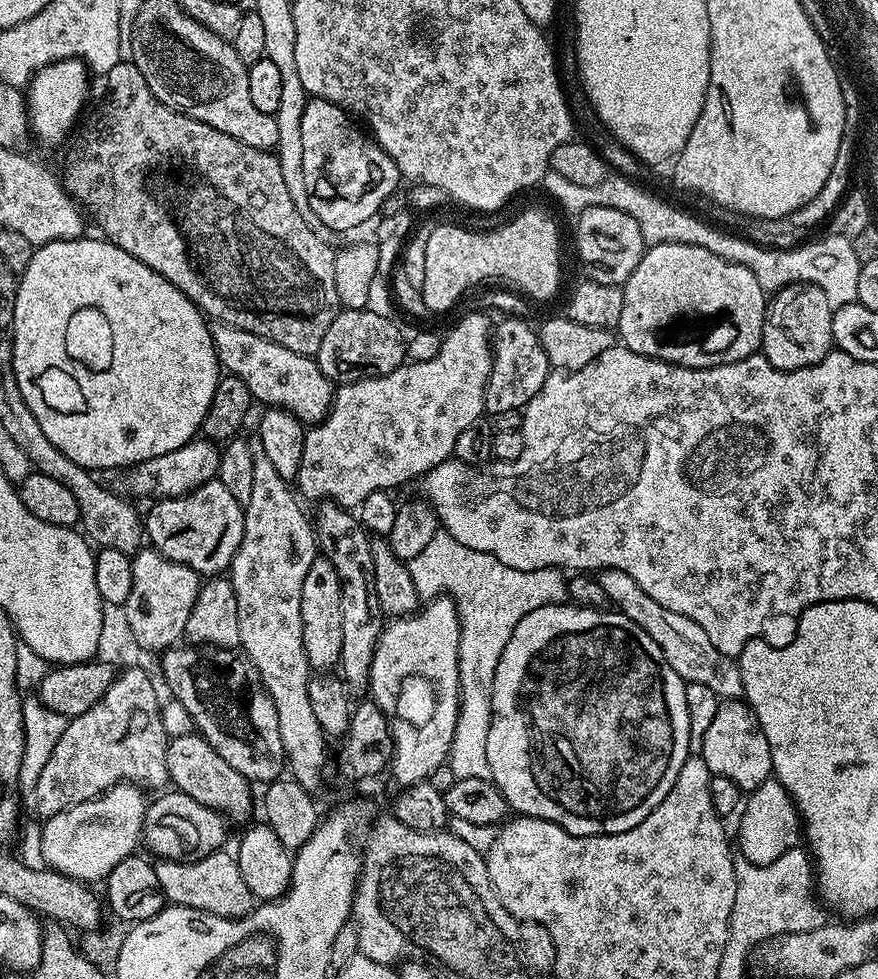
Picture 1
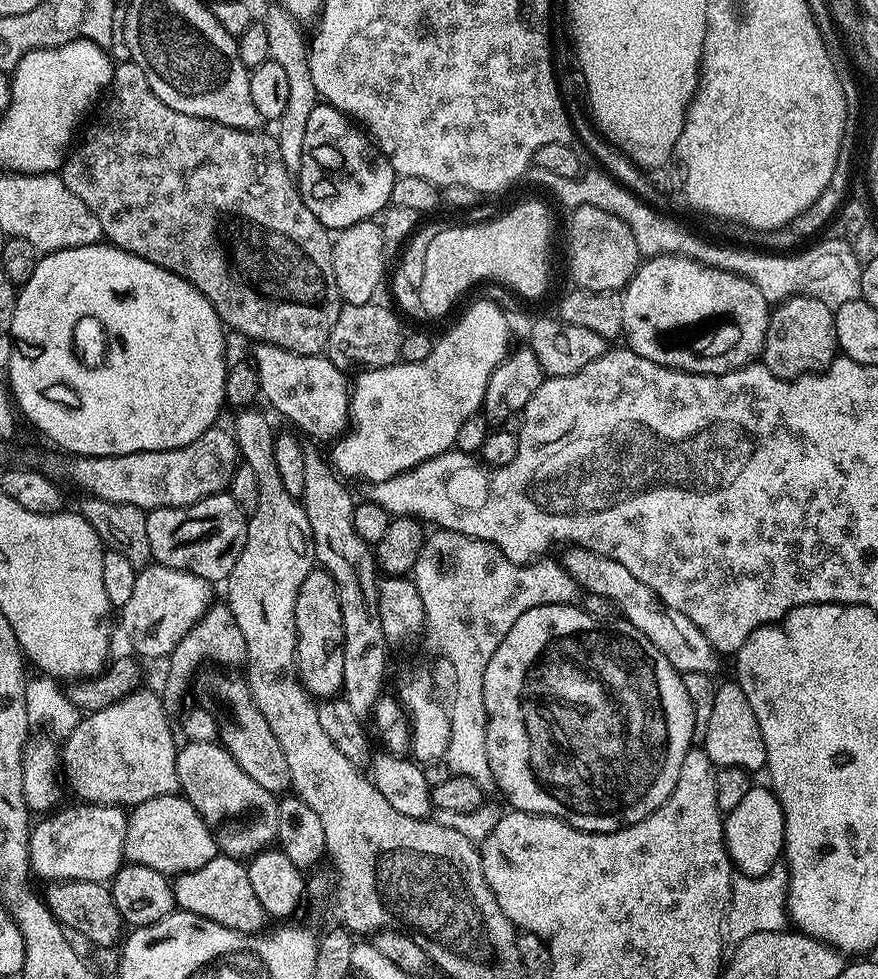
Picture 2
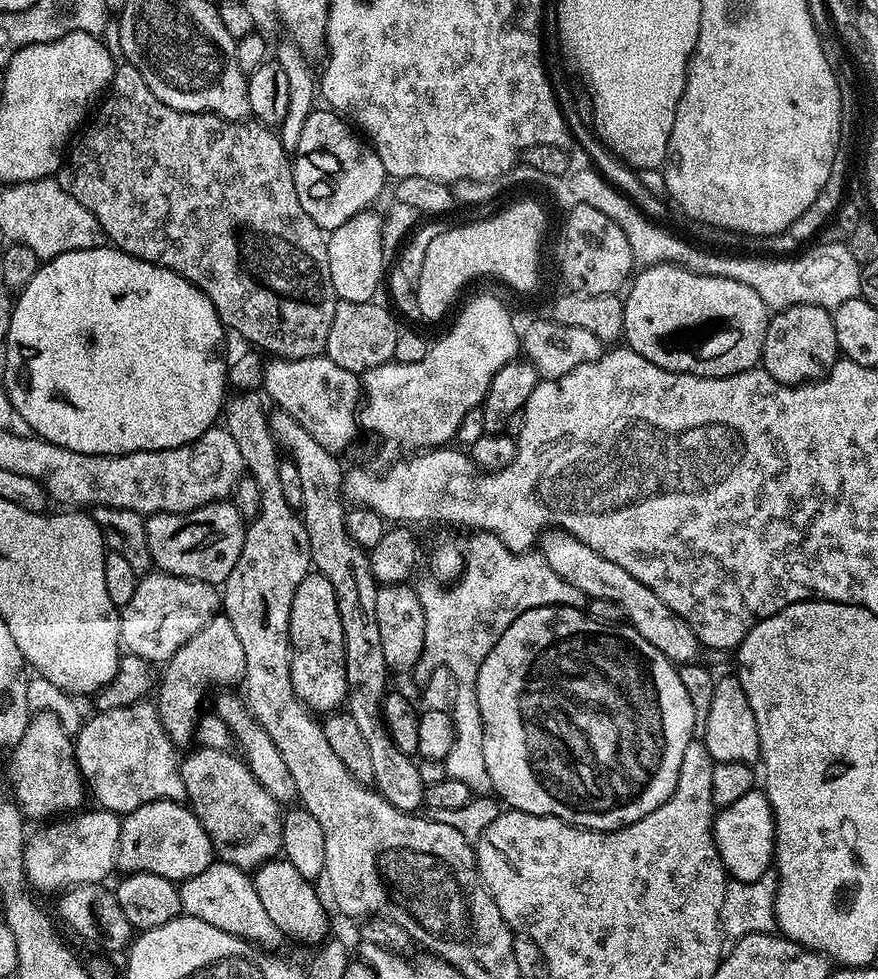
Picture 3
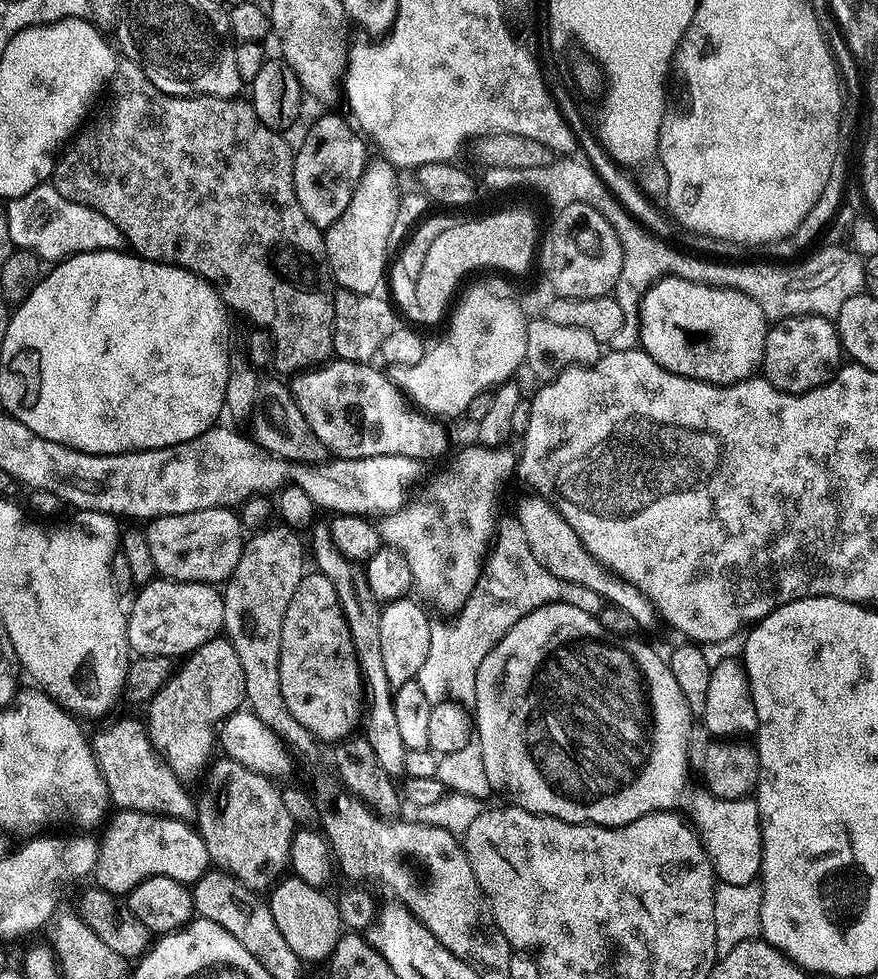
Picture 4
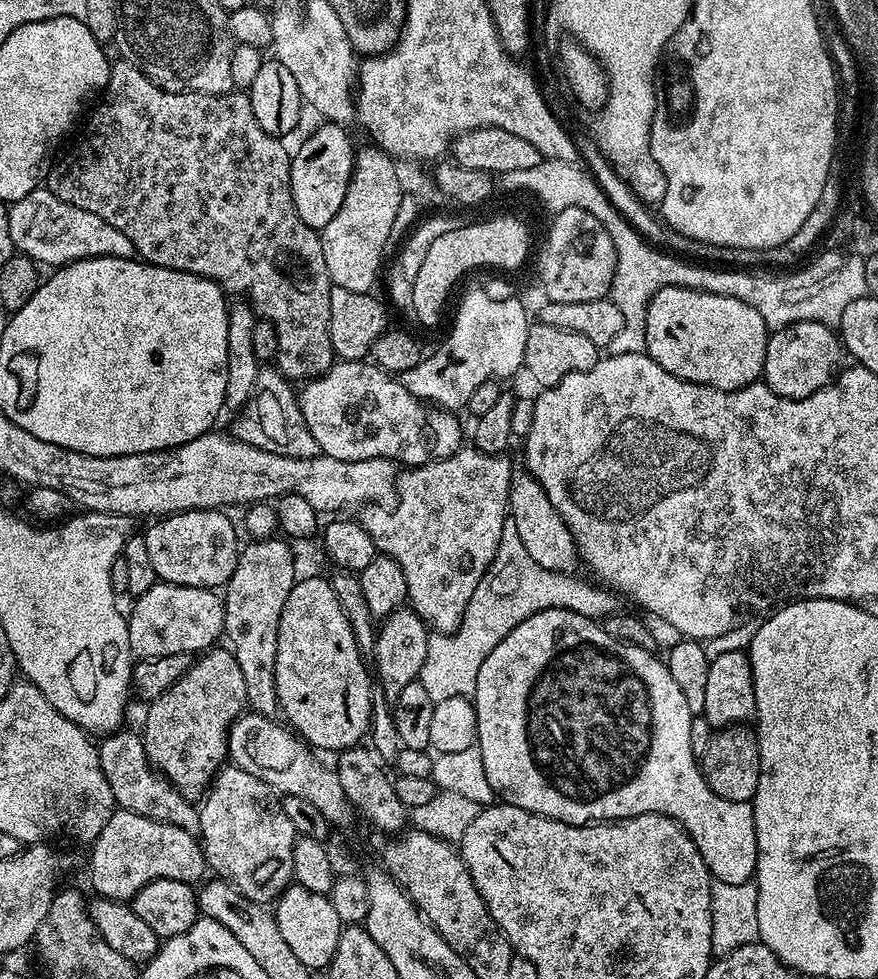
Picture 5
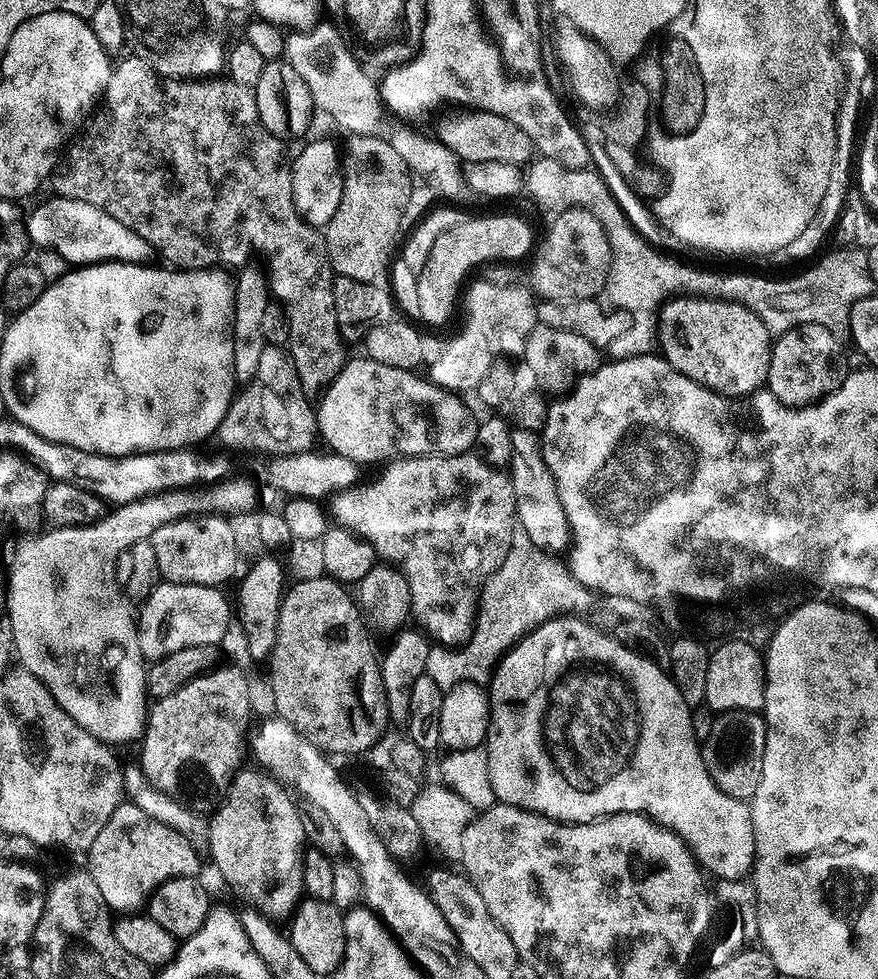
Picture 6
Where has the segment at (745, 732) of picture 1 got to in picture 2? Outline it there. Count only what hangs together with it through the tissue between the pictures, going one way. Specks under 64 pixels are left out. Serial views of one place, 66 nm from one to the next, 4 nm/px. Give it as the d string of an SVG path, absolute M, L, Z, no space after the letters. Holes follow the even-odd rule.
M721 683L714 694L714 707L710 714L710 726L702 745L704 753L716 763L717 769L742 768L749 774L763 769L767 765L766 742L762 742L762 730L758 730L758 718L754 718L754 709L742 694L739 684Z

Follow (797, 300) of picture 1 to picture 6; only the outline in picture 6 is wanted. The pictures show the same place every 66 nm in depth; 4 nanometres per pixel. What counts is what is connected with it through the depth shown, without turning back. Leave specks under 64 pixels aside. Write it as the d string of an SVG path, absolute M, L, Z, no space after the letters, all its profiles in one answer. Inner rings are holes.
M799 324L779 333L772 341L770 370L766 390L791 408L805 408L829 396L843 382L846 375L840 357L840 340L833 329L817 324Z

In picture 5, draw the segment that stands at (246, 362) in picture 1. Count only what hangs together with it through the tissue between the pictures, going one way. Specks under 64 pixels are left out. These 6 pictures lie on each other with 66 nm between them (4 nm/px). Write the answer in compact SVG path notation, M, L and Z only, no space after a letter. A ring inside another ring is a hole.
M341 359L339 362L333 363L332 369L325 372L323 376L317 376L307 381L308 385L298 392L298 399L300 402L300 409L303 410L306 424L310 426L310 434L314 434L314 438L318 442L321 453L330 458L338 458L339 460L391 460L393 462L401 462L405 460L405 465L415 466L418 464L428 464L432 460L441 460L447 456L452 456L455 452L459 452L466 440L466 432L460 429L460 420L455 411L441 408L429 401L421 399L408 385L404 383L403 379L397 378L393 373L387 372L386 369L381 368L375 362L369 362L367 359L363 360L346 360Z

